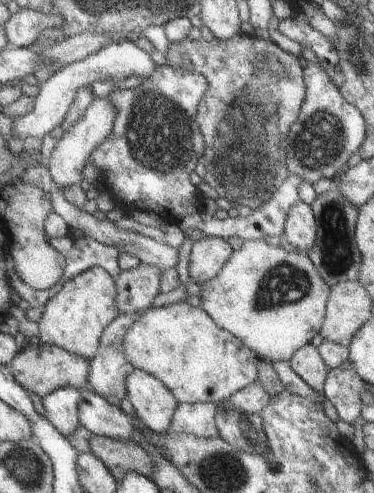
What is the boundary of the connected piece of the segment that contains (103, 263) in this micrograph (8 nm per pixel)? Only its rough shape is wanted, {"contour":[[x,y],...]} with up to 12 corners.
{"contour":[[70,235],[47,243],[63,256],[63,271],[47,289],[22,298],[44,305],[68,279],[100,267],[118,274],[118,247]]}

